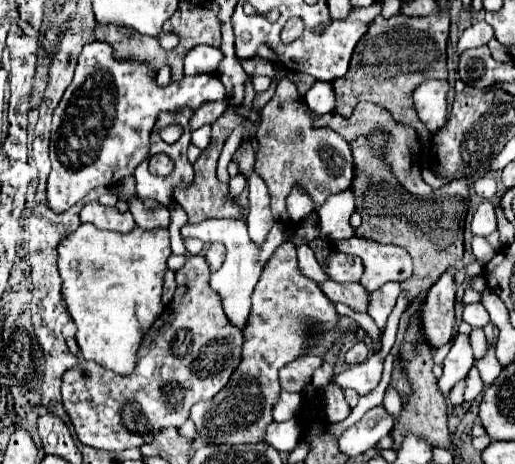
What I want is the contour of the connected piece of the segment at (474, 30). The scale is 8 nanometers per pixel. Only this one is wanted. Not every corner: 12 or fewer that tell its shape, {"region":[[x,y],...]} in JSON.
{"region":[[486,21],[472,23],[457,44],[458,56],[466,49],[486,45],[494,37]]}

